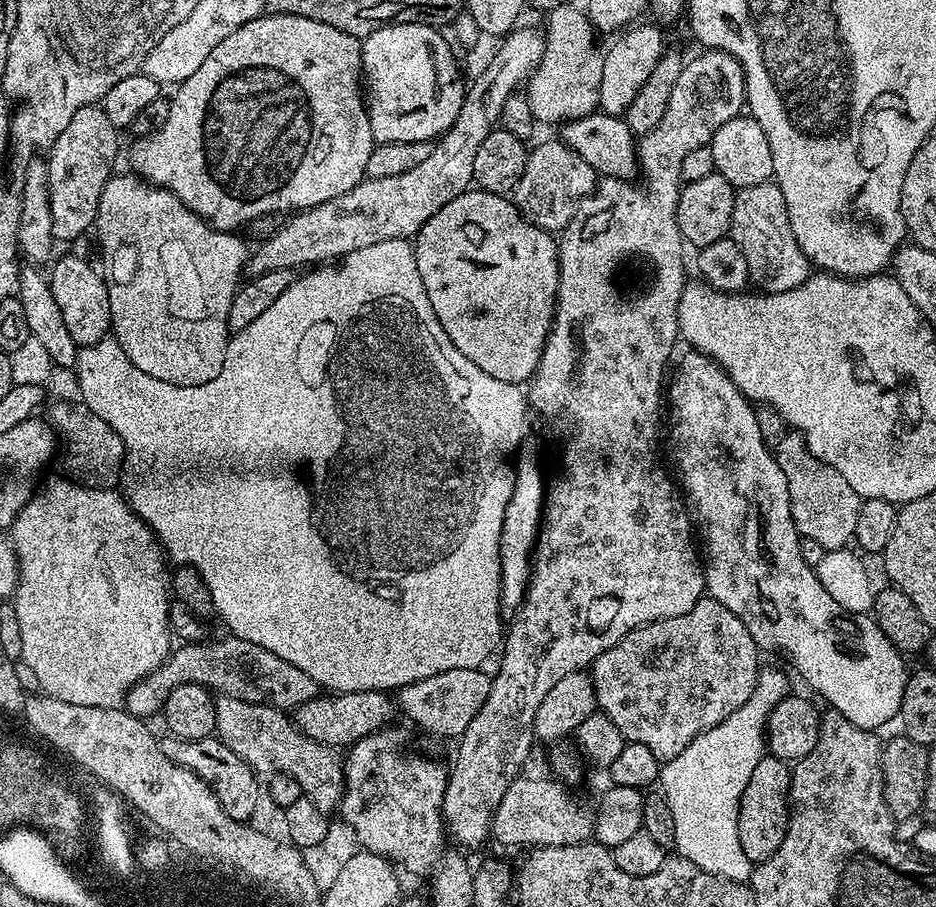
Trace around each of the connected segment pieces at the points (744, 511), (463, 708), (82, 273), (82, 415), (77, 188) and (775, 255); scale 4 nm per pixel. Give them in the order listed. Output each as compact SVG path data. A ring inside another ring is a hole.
M688 350L688 353L681 358L680 365L676 368L676 377L673 380L671 377L666 400L667 403L668 400L672 403L672 436L676 439L676 468L680 471L678 480L682 485L682 492L686 497L691 519L694 521L699 535L700 532L704 535L702 563L707 595L711 599L722 602L722 606L726 606L726 610L730 610L730 614L742 618L742 622L746 626L746 630L750 630L757 648L761 650L769 648L772 652L781 652L796 667L797 674L828 703L827 707L831 711L842 714L842 718L854 722L854 726L869 730L880 730L883 724L888 724L891 720L893 723L900 714L900 699L910 675L910 668L904 665L905 657L893 646L890 638L886 638L882 634L882 630L871 615L862 612L845 612L842 606L838 606L838 602L834 602L834 598L830 598L826 586L822 586L822 582L816 577L816 569L806 566L806 562L802 562L802 554L798 550L801 535L797 532L790 514L790 494L786 486L786 474L782 474L773 449L768 448L766 442L762 442L762 430L758 430L756 408L741 394L738 386L734 386L734 382L726 374L726 370L722 370L722 366L718 362L714 362L706 354L695 350Z
M480 668L462 670L442 670L442 674L430 674L418 682L402 686L394 696L401 713L405 712L418 727L432 736L452 736L458 738L474 722L482 702L490 694L492 676Z
M64 256L58 260L51 265L50 283L54 302L58 302L58 311L66 322L66 330L70 330L70 338L74 338L80 348L102 342L112 331L107 279L92 269L90 261L83 260L80 256Z
M60 400L52 408L52 416L50 415L50 423L58 437L59 443L64 448L64 464L69 468L71 479L73 481L84 484L89 490L99 490L117 483L118 477L122 472L124 462L124 443L122 438L113 428L109 428L108 424L102 418L98 418L98 414L94 414L94 410L90 410L82 402L71 404L68 400Z
M87 104L70 118L66 130L47 149L50 174L50 214L54 214L54 237L60 240L76 240L96 223L98 206L106 182L112 179L116 155L120 152L121 133L106 118L103 107Z
M775 179L758 182L758 186L746 186L737 191L734 198L730 238L738 246L738 250L742 250L742 254L746 254L749 281L753 285L757 284L760 287L757 289L761 293L794 290L794 286L802 286L802 282L808 280L810 261L806 254L802 254L802 250L794 238L794 230L790 230L790 214L786 214L786 198L782 198L782 190L776 184Z

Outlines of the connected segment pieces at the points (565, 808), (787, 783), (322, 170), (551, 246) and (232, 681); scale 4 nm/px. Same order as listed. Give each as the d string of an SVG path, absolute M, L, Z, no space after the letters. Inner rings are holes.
M517 778L512 785L502 794L496 812L492 813L491 839L500 844L528 844L532 848L549 848L549 846L562 846L563 844L586 844L593 839L592 821L594 812L580 800L568 796L569 789L555 779L524 780Z
M766 754L754 766L754 774L750 774L750 782L746 782L746 790L742 790L740 813L738 814L738 842L742 842L742 850L746 858L754 862L763 862L782 846L782 838L786 838L788 825L788 791L792 785L792 768L789 761Z
M265 14L257 20L246 22L246 26L234 30L234 34L218 42L218 46L210 50L206 62L202 62L202 66L198 66L198 70L194 70L190 78L178 85L173 91L176 93L171 93L168 102L170 114L166 118L166 126L135 141L131 171L141 180L172 192L190 211L223 232L240 230L243 224L260 220L263 216L272 216L275 212L295 214L301 210L316 208L322 202L330 202L330 198L338 198L338 194L346 194L346 190L354 190L354 186L358 186L366 178L366 162L370 162L374 147L366 100L362 95L361 47L361 41L357 37L342 30L334 30L334 26L326 26L326 22L314 22L310 18Z
M469 190L446 202L430 222L420 227L414 237L414 251L426 298L430 298L450 342L490 378L518 385L531 381L556 316L560 254L553 233L529 222L507 195Z
M231 634L225 637L225 640L184 642L173 647L152 673L129 690L126 711L141 718L149 718L155 712L157 715L163 709L166 698L170 698L170 690L183 684L200 684L222 696L242 698L242 702L268 704L281 710L301 708L321 695L320 684L310 678L310 674L298 670L298 666L286 662L286 658L278 658L278 654L270 654L270 650L254 646L254 642L249 640Z

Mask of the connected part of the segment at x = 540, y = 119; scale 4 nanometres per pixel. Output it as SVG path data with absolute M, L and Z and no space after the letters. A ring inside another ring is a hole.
M561 4L549 12L546 20L548 26L544 29L543 57L536 71L529 76L526 95L537 123L558 126L597 111L603 55L596 48L596 31L585 11Z

